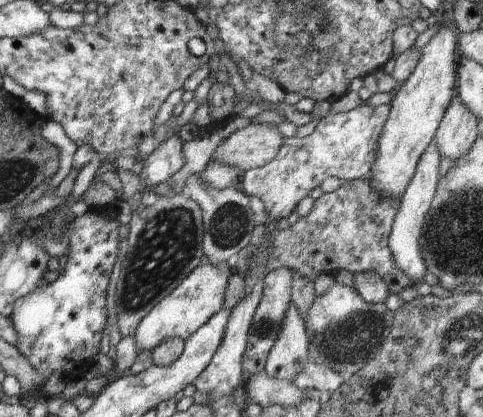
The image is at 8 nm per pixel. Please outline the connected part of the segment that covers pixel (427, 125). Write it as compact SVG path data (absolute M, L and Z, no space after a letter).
M445 17L440 30L421 48L421 57L410 76L394 90L384 128L378 137L374 164L368 174L370 186L382 198L400 199L414 176L420 156L432 143L440 121L456 89L457 34L454 21Z

